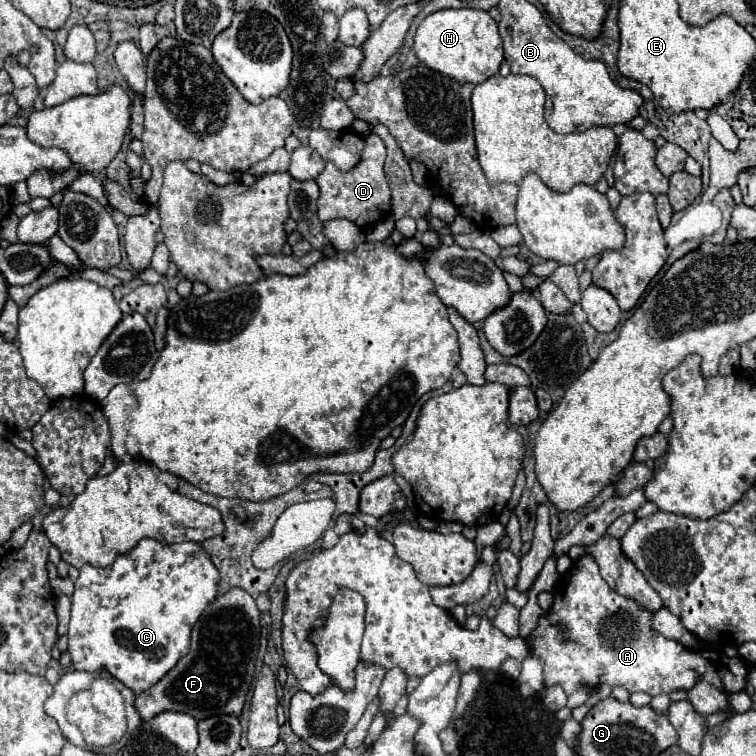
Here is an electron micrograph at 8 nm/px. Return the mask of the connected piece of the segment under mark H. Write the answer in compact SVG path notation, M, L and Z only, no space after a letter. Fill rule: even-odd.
M441 9L425 17L415 35L415 53L429 69L449 75L459 83L475 85L497 75L505 59L495 19L479 9Z

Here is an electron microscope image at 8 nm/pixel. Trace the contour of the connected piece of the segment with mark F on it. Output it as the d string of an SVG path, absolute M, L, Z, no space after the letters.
M231 589L217 597L199 617L191 633L191 647L185 657L149 691L135 697L141 721L149 721L161 711L181 711L195 719L213 715L241 715L249 685L253 681L259 649L261 613L249 593Z

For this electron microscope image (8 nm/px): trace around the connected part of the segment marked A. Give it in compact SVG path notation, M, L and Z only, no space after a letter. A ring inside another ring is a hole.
M583 555L579 561L573 563L573 567L561 577L561 585L555 585L553 589L553 607L543 619L539 621L539 627L527 637L527 645L531 653L539 655L545 661L545 685L561 685L567 695L571 695L581 683L587 683L589 687L597 685L623 685L629 693L645 691L651 697L663 693L671 693L673 689L689 689L697 681L699 675L707 679L711 685L725 693L741 691L745 687L745 675L749 673L751 665L745 663L739 657L727 657L723 653L715 651L685 651L685 647L679 641L667 639L663 635L655 635L651 631L651 615L643 607L639 607L633 599L621 597L615 593L599 575L599 565L593 559L593 555ZM561 625L567 627L567 631L557 635L561 631Z

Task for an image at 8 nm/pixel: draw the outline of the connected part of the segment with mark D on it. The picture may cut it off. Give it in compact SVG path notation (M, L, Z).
M369 135L365 139L365 149L361 153L359 163L349 169L341 171L333 163L327 163L323 173L315 179L319 185L319 201L317 201L317 215L321 221L331 221L331 219L349 219L357 223L361 229L367 229L375 225L377 221L385 219L391 215L391 189L383 171L385 165L385 145L377 135Z

